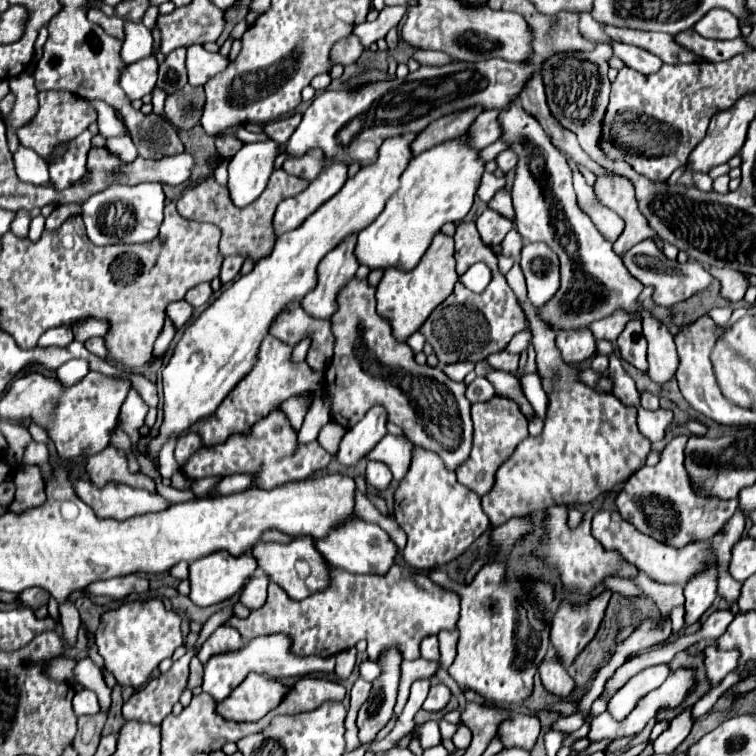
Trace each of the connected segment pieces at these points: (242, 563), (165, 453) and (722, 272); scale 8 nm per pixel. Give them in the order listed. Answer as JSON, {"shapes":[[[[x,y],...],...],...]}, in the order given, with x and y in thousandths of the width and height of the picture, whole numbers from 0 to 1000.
{"shapes":[[[[288,728],[288,730],[280,730],[278,735],[257,741],[251,746],[251,762],[249,762],[251,778],[254,778],[251,791],[262,802],[280,802],[280,799],[296,796],[320,780],[320,775],[336,759],[339,751],[341,751],[341,741],[336,741],[333,733],[307,735],[299,728]]],[[[228,574],[225,582],[217,587],[210,601],[209,623],[214,632],[226,632],[237,622],[230,604],[230,595],[235,577]]],[[[942,354],[939,357],[942,365],[947,365],[952,370],[952,392],[966,397],[966,399],[979,399],[984,394],[984,386],[989,384],[989,373],[984,368],[984,362],[974,360],[974,357],[963,357],[963,354]]]]}

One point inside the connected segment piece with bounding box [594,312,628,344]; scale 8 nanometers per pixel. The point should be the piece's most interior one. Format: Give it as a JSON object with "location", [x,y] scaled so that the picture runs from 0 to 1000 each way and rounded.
{"location":[808,433]}

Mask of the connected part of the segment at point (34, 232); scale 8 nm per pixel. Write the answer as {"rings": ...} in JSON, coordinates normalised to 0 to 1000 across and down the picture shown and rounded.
{"rings":[[[56,284],[44,288],[40,294],[37,315],[41,319],[45,320],[49,319],[58,306],[58,299],[60,299],[60,288]]]}

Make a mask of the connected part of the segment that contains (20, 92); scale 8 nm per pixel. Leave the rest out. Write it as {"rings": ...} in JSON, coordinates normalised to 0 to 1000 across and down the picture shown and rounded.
{"rings":[[[26,98],[11,106],[13,119],[21,124],[21,135],[16,148],[5,156],[11,175],[21,177],[24,169],[42,161],[42,156],[50,148],[50,119],[45,114],[45,103],[40,98]]]}

